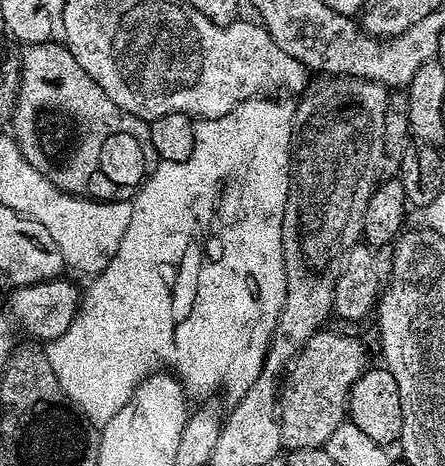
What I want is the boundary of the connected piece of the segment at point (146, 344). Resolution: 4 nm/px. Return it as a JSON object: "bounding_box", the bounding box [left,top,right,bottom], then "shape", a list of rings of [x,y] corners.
{"bounding_box":[45,98,295,426],"shape":[[[255,98],[240,102],[240,106],[236,106],[236,110],[232,110],[228,114],[224,114],[215,120],[199,119],[194,126],[196,134],[196,146],[192,150],[192,158],[188,158],[179,164],[173,164],[167,160],[155,163],[152,171],[147,175],[144,183],[133,193],[132,196],[132,222],[128,222],[128,230],[124,230],[124,242],[120,242],[120,250],[116,250],[116,254],[112,258],[112,262],[108,262],[108,266],[97,276],[89,281],[90,289],[85,289],[84,295],[81,297],[78,313],[72,322],[72,326],[68,326],[68,330],[64,330],[60,334],[60,338],[49,341],[45,345],[46,356],[52,364],[52,369],[55,371],[56,378],[59,379],[59,384],[68,394],[68,398],[73,402],[77,411],[85,414],[87,420],[95,426],[107,424],[112,418],[112,414],[116,414],[116,410],[120,410],[122,406],[129,402],[132,394],[138,388],[138,383],[145,380],[147,376],[153,376],[159,370],[169,370],[173,375],[177,376],[182,381],[182,387],[186,389],[187,397],[194,396],[214,396],[223,388],[228,395],[231,396],[231,401],[237,402],[245,392],[252,386],[252,382],[256,382],[256,378],[260,378],[260,370],[266,361],[266,352],[270,349],[270,339],[276,330],[276,322],[282,313],[284,306],[284,298],[286,297],[286,271],[284,270],[284,250],[282,249],[282,223],[284,222],[284,206],[288,202],[288,194],[290,193],[290,174],[292,171],[292,137],[294,135],[294,110],[295,105],[289,104],[286,100],[274,100],[278,98]]]}

